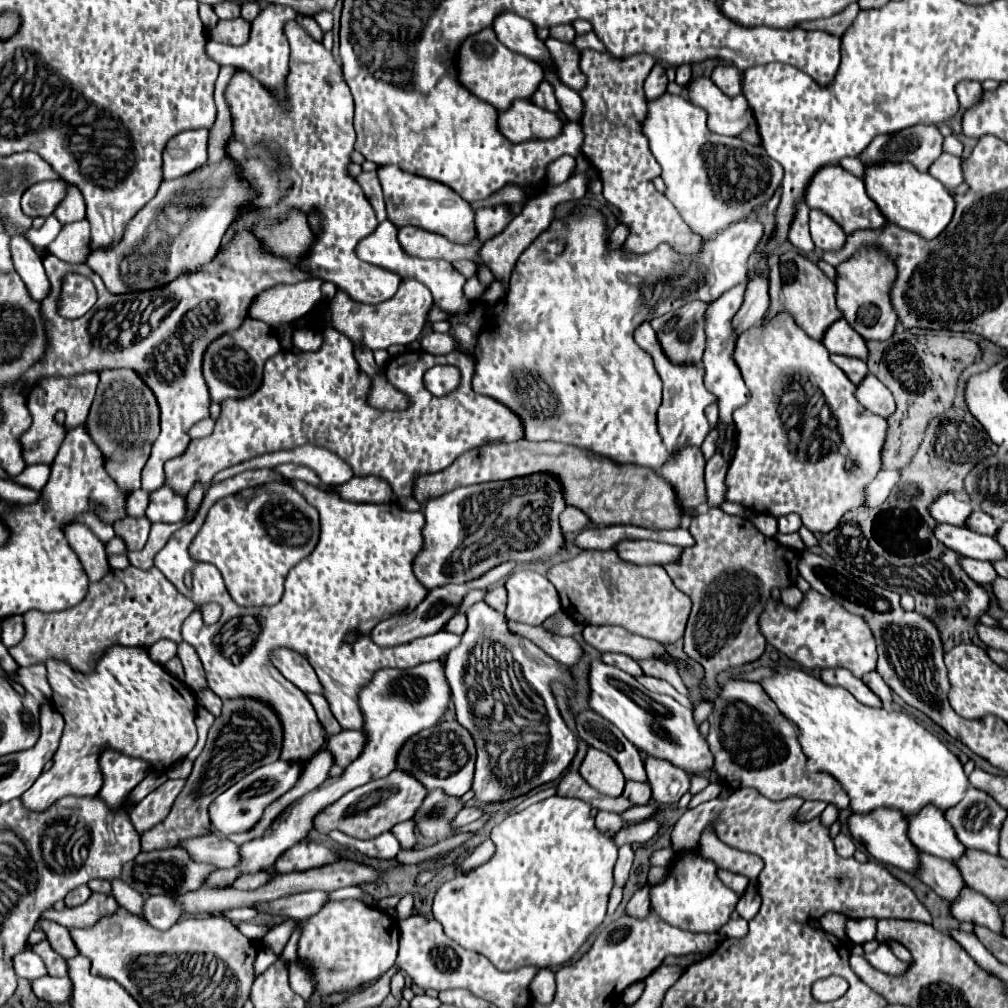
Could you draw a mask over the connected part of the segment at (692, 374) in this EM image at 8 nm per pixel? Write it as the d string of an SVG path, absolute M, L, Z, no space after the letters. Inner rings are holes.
M641 324L635 332L633 332L633 338L635 342L647 352L651 354L653 362L655 362L655 368L663 380L663 402L659 406L659 412L657 412L657 424L659 424L659 434L663 438L663 444L667 446L669 452L677 452L679 448L685 448L685 446L697 446L701 448L703 440L707 438L707 434L711 432L711 426L703 414L705 406L709 406L711 402L715 402L715 396L703 386L703 376L705 376L705 370L695 366L695 364L685 364L685 366L673 366L667 356L663 354L657 338L655 338L655 332L653 328L647 324Z

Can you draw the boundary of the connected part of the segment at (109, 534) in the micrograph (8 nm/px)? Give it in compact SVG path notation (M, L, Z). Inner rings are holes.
M85 512L77 516L76 523L89 524L89 528L94 532L94 534L106 544L115 537L115 531L113 526L105 524L103 521L99 520L97 514L91 514L91 512Z

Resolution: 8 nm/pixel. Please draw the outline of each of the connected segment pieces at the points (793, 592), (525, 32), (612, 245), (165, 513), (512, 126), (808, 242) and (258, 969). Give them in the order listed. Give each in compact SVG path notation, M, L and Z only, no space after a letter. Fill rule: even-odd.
M796 585L781 590L781 600L786 606L795 608L801 602L801 598L803 598L803 592Z
M501 12L499 16L495 16L493 30L495 36L499 36L499 40L513 52L519 52L535 62L545 62L555 70L551 54L547 52L545 44L537 38L535 26L529 20L515 16L515 12Z
M617 226L609 236L609 250L615 250L627 238L627 226Z
M165 486L155 490L147 506L147 518L151 522L181 522L185 518L185 498Z
M517 100L511 112L499 112L499 132L511 142L547 140L561 134L563 122L557 114L537 108L531 100Z
M799 204L799 212L795 212L795 220L791 222L791 232L787 234L789 242L791 242L797 250L801 250L801 252L805 252L805 254L809 254L809 252L815 248L815 246L813 246L813 240L811 240L811 236L809 236L809 228L807 228L809 212L811 212L811 208L809 208L807 204Z
M261 946L259 948L259 956L255 958L255 978L269 966L277 960L277 954L269 948L269 946Z

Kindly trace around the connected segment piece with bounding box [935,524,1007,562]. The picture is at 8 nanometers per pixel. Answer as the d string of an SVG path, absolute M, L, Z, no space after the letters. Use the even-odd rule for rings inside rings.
M937 524L935 526L935 538L943 542L947 548L957 552L959 556L975 558L975 560L1003 560L1005 550L999 546L999 542L991 536L979 536L977 532L971 532L969 528L959 528L953 524Z

